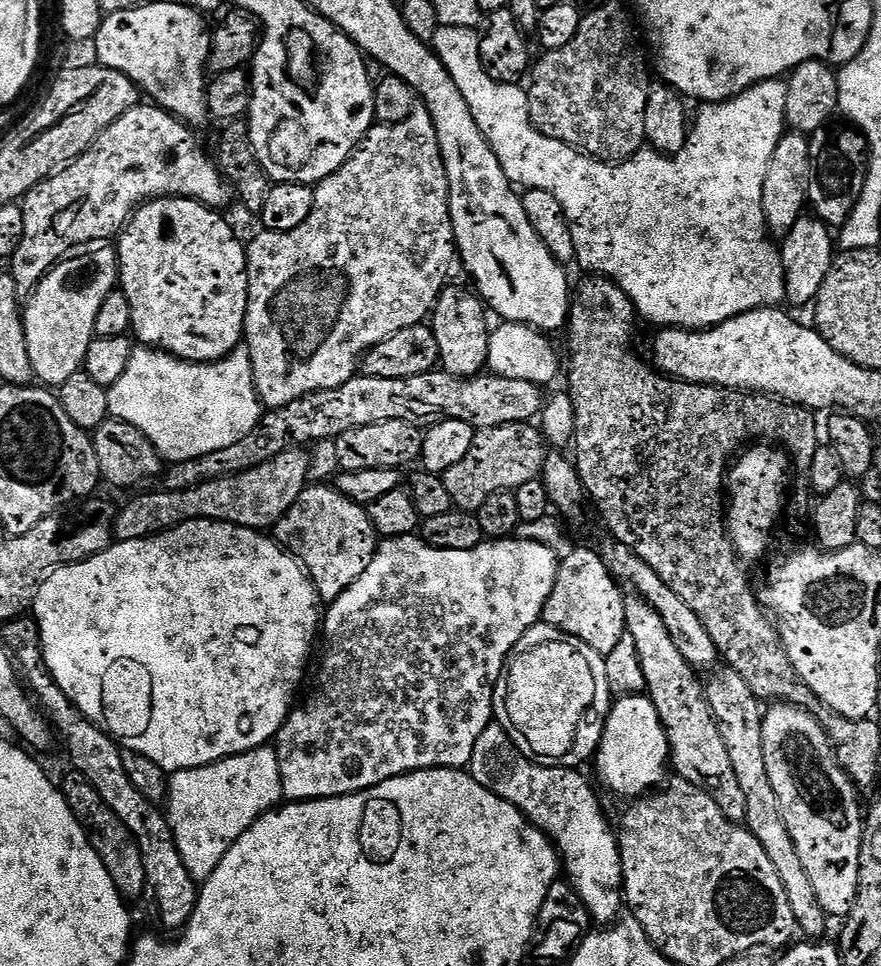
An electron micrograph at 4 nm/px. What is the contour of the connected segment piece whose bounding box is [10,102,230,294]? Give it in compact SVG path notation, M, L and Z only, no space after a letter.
M152 102L135 104L122 118L112 123L89 148L73 160L67 168L61 168L38 187L31 188L22 201L24 210L24 233L16 253L10 258L10 274L16 279L21 293L31 293L37 282L51 270L53 264L63 260L81 246L108 242L123 233L137 208L154 200L183 198L197 200L213 210L223 209L230 196L230 188L218 167L217 161L208 157L204 144L195 136L193 129L183 120L168 113L167 107Z

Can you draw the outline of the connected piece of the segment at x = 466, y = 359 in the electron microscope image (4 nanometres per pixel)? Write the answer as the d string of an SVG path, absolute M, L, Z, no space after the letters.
M448 284L440 292L428 324L434 334L438 362L444 372L467 379L485 369L490 326L486 324L484 312L483 301L473 291Z

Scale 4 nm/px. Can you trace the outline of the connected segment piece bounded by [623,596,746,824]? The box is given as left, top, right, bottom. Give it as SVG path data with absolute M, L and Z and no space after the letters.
M633 597L623 603L625 631L634 642L640 678L646 684L646 695L659 716L667 738L671 767L674 766L679 779L698 786L704 792L713 793L719 809L731 821L745 823L745 794L734 775L720 728L712 719L703 685L701 681L699 684L692 665L678 653L656 608L641 597Z

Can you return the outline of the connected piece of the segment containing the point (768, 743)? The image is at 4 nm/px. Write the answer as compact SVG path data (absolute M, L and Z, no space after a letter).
M779 702L773 703L769 708L772 709L763 713L760 722L762 758L766 758L766 774L770 778L770 786L774 786L780 816L794 842L798 862L802 862L802 870L806 870L806 878L810 878L810 886L814 888L820 909L829 917L843 918L854 905L859 886L862 808L860 812L856 805L857 789L837 764L828 733L820 725L819 719L815 715L812 717L813 713L809 709Z

